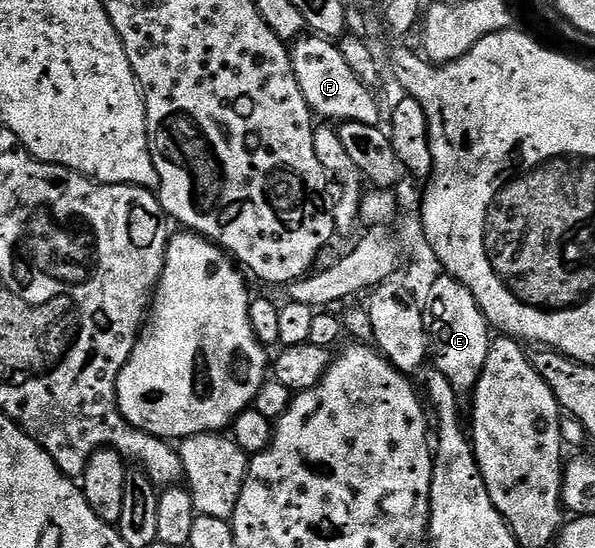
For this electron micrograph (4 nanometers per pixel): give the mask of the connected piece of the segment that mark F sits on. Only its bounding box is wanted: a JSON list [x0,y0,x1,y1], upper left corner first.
[290,34,380,125]

